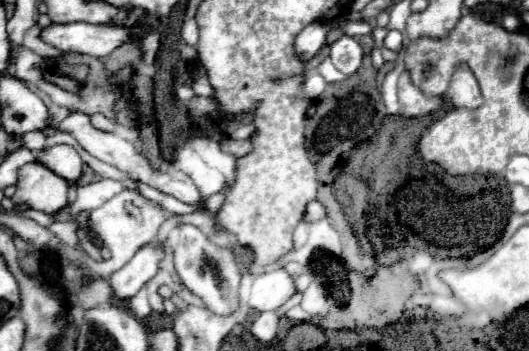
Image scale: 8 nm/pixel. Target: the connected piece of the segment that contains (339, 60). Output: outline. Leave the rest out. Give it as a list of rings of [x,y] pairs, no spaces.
[[[342,36],[330,46],[330,60],[342,74],[352,76],[362,64],[362,46],[358,40]]]

